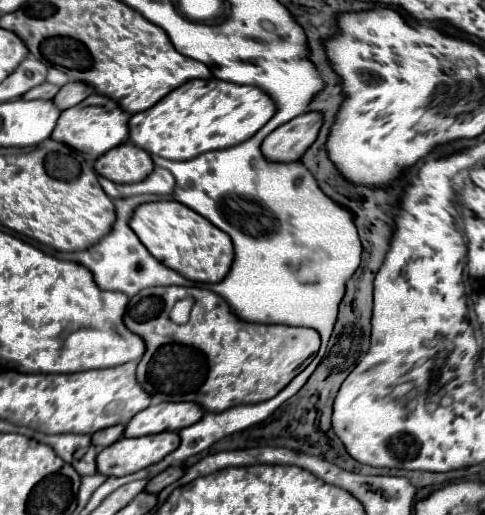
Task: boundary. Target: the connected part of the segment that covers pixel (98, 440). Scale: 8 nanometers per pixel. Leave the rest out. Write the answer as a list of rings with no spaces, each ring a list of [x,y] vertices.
[[[114,425],[114,427],[106,427],[106,429],[98,431],[98,433],[94,433],[94,435],[92,435],[94,447],[104,449],[104,447],[116,443],[116,441],[122,437],[122,429],[124,429],[124,425]]]

